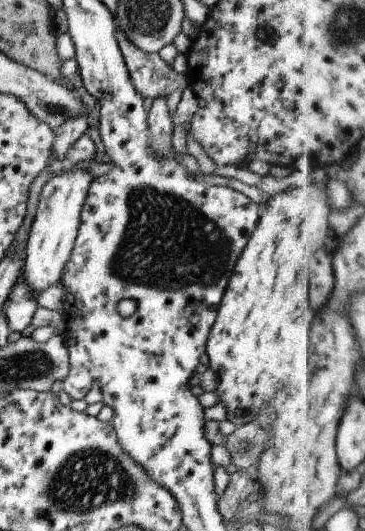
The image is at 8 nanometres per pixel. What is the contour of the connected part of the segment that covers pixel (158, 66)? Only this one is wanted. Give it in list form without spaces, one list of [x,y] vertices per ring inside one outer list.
[[[115,24],[114,34],[131,83],[143,100],[161,95],[166,97],[175,89],[182,90],[188,86],[185,76],[177,75],[171,66],[165,65],[158,52],[149,53],[135,47],[119,31],[119,25]]]

